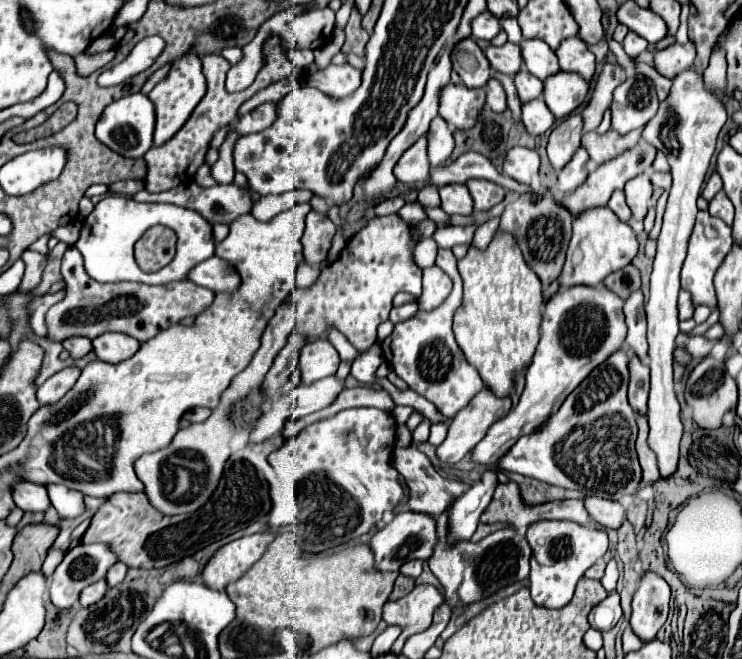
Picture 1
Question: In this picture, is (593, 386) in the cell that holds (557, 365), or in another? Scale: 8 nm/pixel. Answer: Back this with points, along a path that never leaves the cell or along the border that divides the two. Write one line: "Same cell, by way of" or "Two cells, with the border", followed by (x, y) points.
Two cells, with the border (569, 395), (598, 366)

